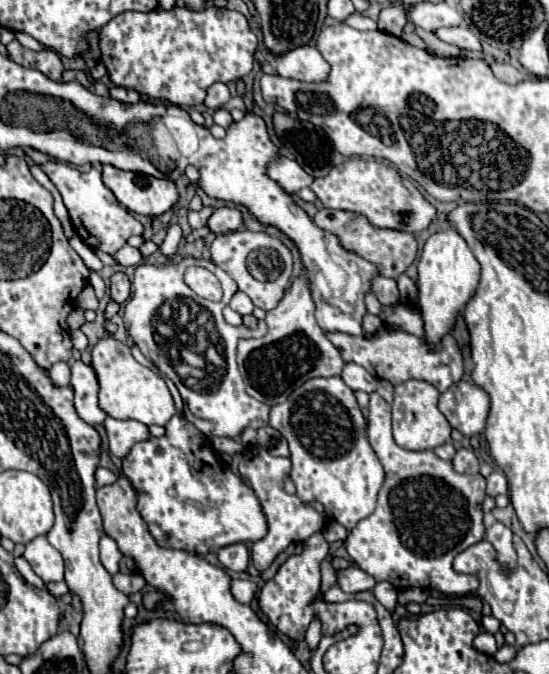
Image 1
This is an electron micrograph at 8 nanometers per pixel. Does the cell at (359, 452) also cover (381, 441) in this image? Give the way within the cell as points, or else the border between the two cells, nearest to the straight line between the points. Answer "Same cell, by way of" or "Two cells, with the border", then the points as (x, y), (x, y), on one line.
Two cells, with the border (377, 504), (380, 489), (385, 481), (385, 473), (378, 456), (374, 453), (374, 450), (371, 450), (367, 436), (366, 416)

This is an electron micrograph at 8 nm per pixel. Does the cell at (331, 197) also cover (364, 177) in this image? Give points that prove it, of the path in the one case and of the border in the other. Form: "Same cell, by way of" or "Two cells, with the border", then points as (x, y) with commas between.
Same cell, by way of (349, 188)

